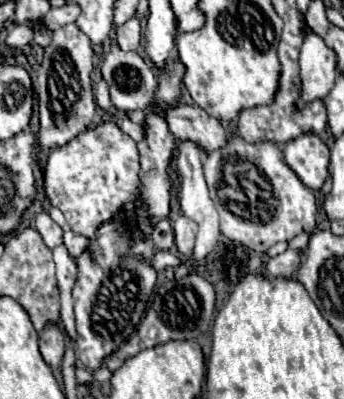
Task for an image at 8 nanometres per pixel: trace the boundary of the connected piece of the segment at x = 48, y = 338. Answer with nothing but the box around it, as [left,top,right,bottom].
[40,324,66,372]

